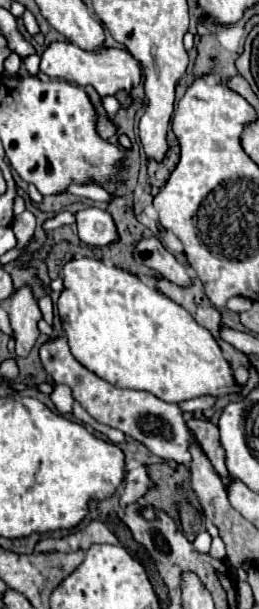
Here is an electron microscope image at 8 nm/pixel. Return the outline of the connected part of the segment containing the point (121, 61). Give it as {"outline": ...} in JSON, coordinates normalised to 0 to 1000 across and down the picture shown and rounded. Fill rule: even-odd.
{"outline":[[[212,67],[158,90],[158,120],[205,130],[251,130],[297,140],[351,140],[367,149],[405,156],[444,156],[459,146],[514,146],[552,130],[552,107],[490,84],[490,80],[382,80],[382,84],[320,84],[282,71]]]}

